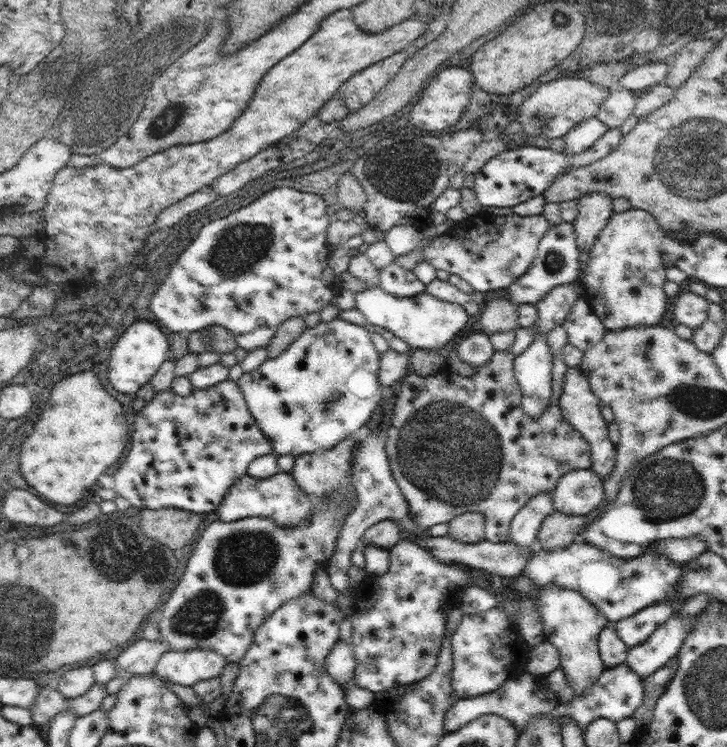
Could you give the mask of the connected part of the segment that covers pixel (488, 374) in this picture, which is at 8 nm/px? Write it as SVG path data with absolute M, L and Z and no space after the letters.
M556 325L546 336L546 342L552 353L552 398L546 408L544 414L540 418L532 418L524 412L522 408L522 393L520 385L515 377L514 361L516 354L511 349L504 351L495 351L490 362L480 366L478 371L472 378L460 376L457 372L452 371L448 366L444 366L438 372L422 376L418 372L410 372L404 377L404 382L400 386L400 394L396 398L396 406L394 406L394 418L392 418L392 430L389 431L386 453L389 460L389 466L395 482L400 486L402 493L405 495L408 507L410 507L410 517L415 523L415 527L424 533L424 530L429 530L432 526L440 523L449 523L452 518L459 516L462 513L482 513L485 517L485 539L490 542L501 543L509 538L509 531L512 520L518 514L518 511L526 505L532 496L540 493L552 493L557 486L558 480L564 474L574 470L591 469L591 453L588 441L579 433L574 426L570 424L562 415L562 409L558 405L560 392L562 392L562 382L564 376L568 372L569 366L566 366L564 358L562 358L562 349L568 344L567 334L562 325Z

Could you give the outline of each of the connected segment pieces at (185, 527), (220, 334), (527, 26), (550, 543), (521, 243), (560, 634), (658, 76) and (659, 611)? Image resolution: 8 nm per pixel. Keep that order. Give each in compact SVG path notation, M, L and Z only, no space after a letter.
M174 508L146 509L140 513L140 526L148 538L154 538L170 548L182 548L197 534L202 514Z
M216 324L194 331L188 338L188 349L195 355L202 351L230 353L239 347L230 330Z
M554 2L540 4L526 16L522 16L522 20L504 30L498 38L486 42L474 52L470 66L472 76L476 84L480 84L488 92L510 94L521 90L532 80L554 68L558 62L568 58L584 38L582 30L586 30L586 26L582 26L582 16L568 18L562 13L562 6L554 6Z
M555 511L541 525L537 535L537 547L552 550L568 546L579 539L586 515L568 515Z
M484 209L475 215L468 215L448 232L430 239L424 246L424 261L433 264L437 270L456 274L472 285L476 294L484 294L489 290L503 289L521 278L526 272L550 222L542 213L532 216L494 215Z
M558 583L544 585L534 594L533 604L542 618L544 638L552 643L560 657L560 667L564 669L572 689L580 695L590 689L600 677L605 666L599 654L599 634L609 620L602 611L577 591L562 588Z
M662 62L648 64L648 66L644 64L644 66L632 68L628 73L622 75L618 84L633 92L646 92L658 84L663 84L668 72L669 66Z
M669 599L662 603L646 606L644 610L615 623L616 632L630 649L646 641L650 634L658 628L658 625L663 625L675 612Z

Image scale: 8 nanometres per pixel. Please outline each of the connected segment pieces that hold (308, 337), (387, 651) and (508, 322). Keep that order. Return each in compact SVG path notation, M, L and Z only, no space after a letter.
M342 317L308 327L276 358L266 361L252 372L243 372L235 383L240 387L248 408L266 438L274 446L277 457L305 456L336 446L352 432L362 428L380 402L384 386L378 378L380 353L372 343L371 332L364 326Z
M401 540L389 550L389 569L383 575L366 576L352 594L351 615L353 633L350 645L356 658L354 682L356 686L377 693L394 686L405 686L428 676L438 664L442 648L442 637L448 613L458 606L453 602L455 590L462 592L479 579L489 578L480 571L466 566L442 562L418 541Z
M506 294L486 302L480 312L482 332L490 336L494 333L514 330L516 326L519 326L518 307L519 304Z

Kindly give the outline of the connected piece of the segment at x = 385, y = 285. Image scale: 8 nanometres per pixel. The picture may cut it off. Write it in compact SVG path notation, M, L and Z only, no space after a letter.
M395 260L380 269L379 280L379 287L396 297L411 297L425 292L425 284L418 280L413 271Z

